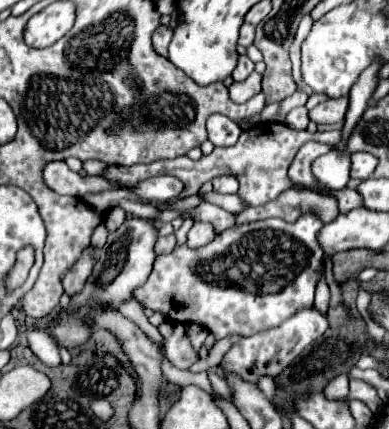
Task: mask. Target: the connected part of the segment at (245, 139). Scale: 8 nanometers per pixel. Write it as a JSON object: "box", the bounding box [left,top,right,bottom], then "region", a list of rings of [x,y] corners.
{"box":[103,122,341,206],"region":[[[267,122],[267,124],[259,124],[253,126],[249,130],[245,130],[239,138],[239,142],[231,148],[215,148],[213,154],[203,156],[201,160],[189,160],[187,156],[179,156],[173,160],[159,160],[151,164],[135,164],[135,166],[107,166],[107,170],[103,172],[103,176],[107,180],[113,182],[121,182],[125,186],[133,186],[139,180],[145,180],[149,177],[169,174],[175,176],[179,180],[183,180],[185,192],[183,196],[197,194],[199,188],[213,180],[219,174],[233,174],[239,180],[239,198],[247,204],[247,206],[263,206],[271,200],[275,200],[283,190],[293,188],[289,176],[287,176],[287,168],[293,162],[297,150],[307,142],[307,140],[323,140],[327,144],[337,144],[341,142],[341,132],[339,130],[331,130],[331,132],[309,132],[309,130],[295,130],[289,128],[285,124],[279,122]]]}

